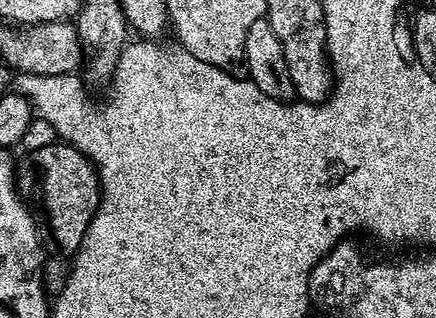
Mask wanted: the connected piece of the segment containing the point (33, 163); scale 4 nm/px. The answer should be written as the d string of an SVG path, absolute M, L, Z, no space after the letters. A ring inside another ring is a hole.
M68 142L43 146L43 150L35 150L24 158L26 160L19 164L19 184L30 201L41 200L41 208L49 219L49 225L43 228L44 239L58 244L62 257L72 257L83 242L83 234L87 234L87 226L101 201L97 170Z

